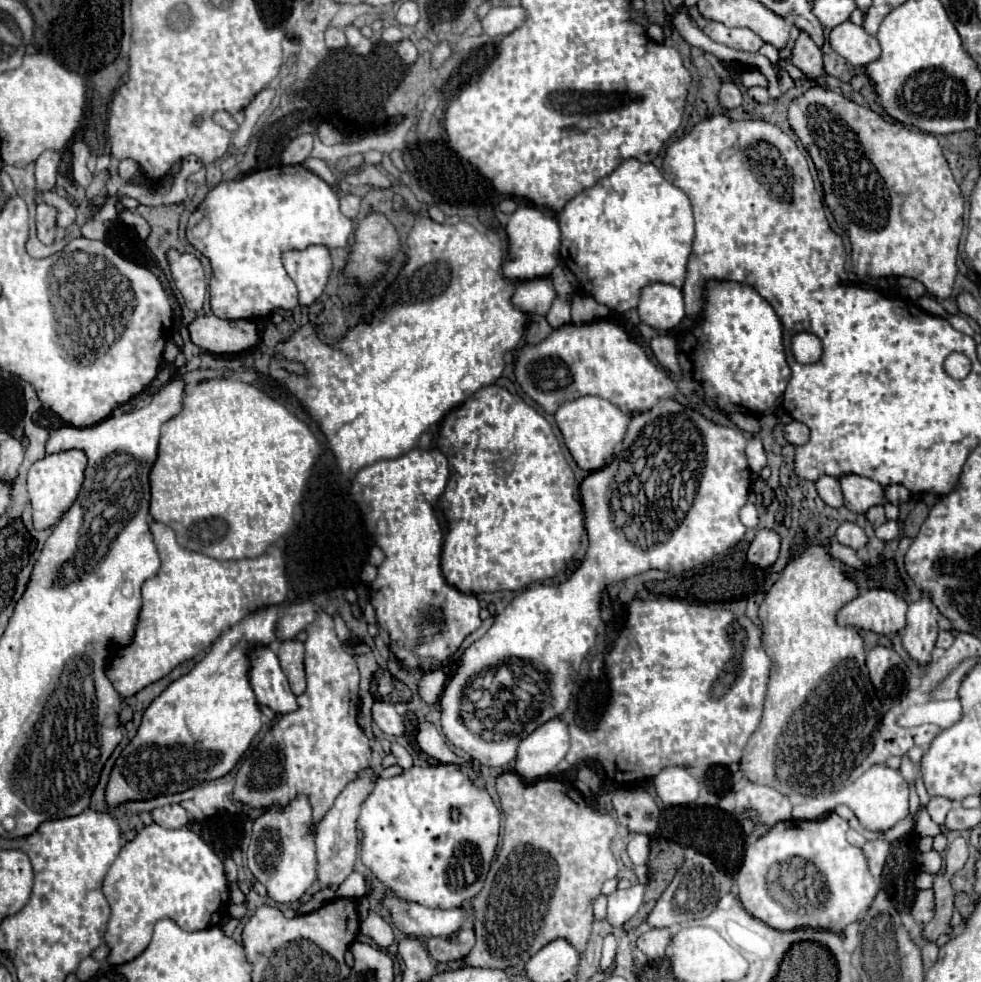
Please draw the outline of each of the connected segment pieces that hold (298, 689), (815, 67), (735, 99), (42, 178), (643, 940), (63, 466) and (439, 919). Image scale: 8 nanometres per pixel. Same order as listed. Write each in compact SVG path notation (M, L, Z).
M282 641L280 643L280 665L286 673L290 687L296 695L302 695L306 689L306 671L304 671L304 643L300 641Z
M800 31L794 43L792 63L800 67L810 79L816 79L822 73L822 51L814 45L814 41L806 31Z
M722 83L720 89L720 103L726 109L734 109L742 103L742 91L734 83Z
M54 151L42 153L36 161L36 193L52 191L56 187L56 173L58 173L60 155Z
M652 929L638 937L638 949L652 961L662 959L672 943L672 929Z
M70 449L62 453L52 453L36 461L28 471L28 495L32 503L32 517L34 527L48 529L60 521L60 513L66 511L78 497L80 485L84 481L84 467L86 467L86 455L80 449Z
M386 897L384 905L392 913L394 925L412 937L454 937L462 925L464 909L424 909L418 903L408 903L396 897Z

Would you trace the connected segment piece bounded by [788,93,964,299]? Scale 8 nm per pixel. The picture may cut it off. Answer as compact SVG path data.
M814 93L796 97L788 109L788 121L818 169L828 207L852 241L854 273L874 279L904 275L918 279L936 299L950 297L958 273L956 255L962 235L964 201L936 137L908 129L898 121L888 121L870 107L856 105L840 93L838 103L814 103L814 99Z

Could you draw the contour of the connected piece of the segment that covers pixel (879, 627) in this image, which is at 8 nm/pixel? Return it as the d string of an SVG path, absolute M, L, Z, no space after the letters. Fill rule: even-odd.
M871 589L840 609L838 623L890 635L906 627L906 611L908 603L894 591Z

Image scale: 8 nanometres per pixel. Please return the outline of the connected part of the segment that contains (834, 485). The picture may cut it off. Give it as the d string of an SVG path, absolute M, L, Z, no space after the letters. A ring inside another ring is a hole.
M824 475L816 481L816 489L818 489L818 495L820 499L830 505L830 507L842 507L844 505L844 495L842 495L842 487L840 487L840 481L836 477L830 477L830 475Z

